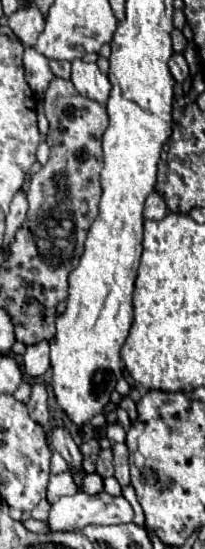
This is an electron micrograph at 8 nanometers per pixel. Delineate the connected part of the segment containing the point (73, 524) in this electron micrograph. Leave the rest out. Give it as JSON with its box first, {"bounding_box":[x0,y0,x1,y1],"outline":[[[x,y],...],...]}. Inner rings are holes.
{"bounding_box":[47,491,133,531],"outline":[[[79,491],[71,497],[61,497],[51,505],[47,527],[55,531],[81,531],[87,525],[119,525],[133,519],[133,509],[127,499],[111,497],[105,491],[87,495]]]}

